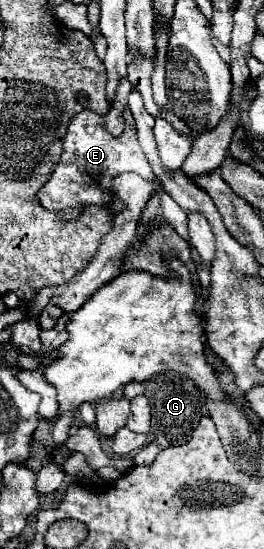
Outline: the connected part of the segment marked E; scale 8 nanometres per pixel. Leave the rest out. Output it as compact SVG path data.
M125 107L123 109L123 121L125 121L125 131L121 137L113 137L105 131L105 119L93 111L83 109L77 113L67 129L67 137L63 141L63 153L61 159L51 173L49 181L39 189L37 197L41 205L53 213L59 213L63 221L73 221L77 219L83 209L88 205L97 205L109 208L114 197L112 192L113 179L125 171L135 171L139 173L145 181L153 181L153 169L145 159L145 153L137 141L135 133L135 121L131 111Z

